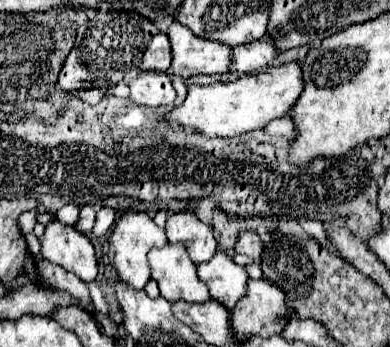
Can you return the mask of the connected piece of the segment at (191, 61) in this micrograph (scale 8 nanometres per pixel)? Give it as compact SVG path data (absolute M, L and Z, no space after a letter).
M173 22L167 28L171 40L171 68L167 74L191 78L197 74L223 74L231 62L231 48L195 36L189 28Z

